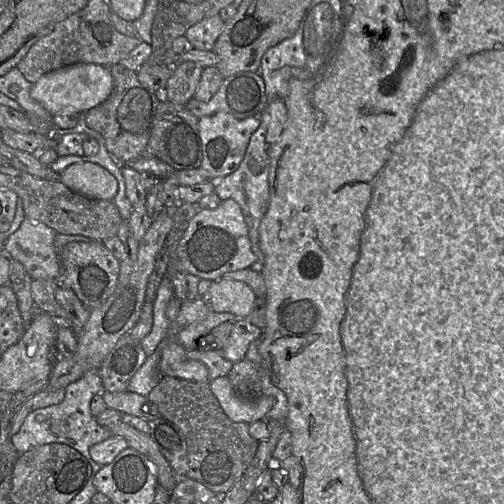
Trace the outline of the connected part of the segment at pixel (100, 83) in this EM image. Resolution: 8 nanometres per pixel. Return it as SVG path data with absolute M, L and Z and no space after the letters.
M78 63L43 75L32 85L30 96L51 115L61 112L85 113L106 101L113 86L114 80L108 67L94 63Z

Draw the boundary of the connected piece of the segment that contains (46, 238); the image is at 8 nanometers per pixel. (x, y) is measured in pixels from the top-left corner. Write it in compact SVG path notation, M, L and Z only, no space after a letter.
M26 218L7 239L3 251L21 263L33 280L58 280L61 264L54 246L56 234L45 224Z

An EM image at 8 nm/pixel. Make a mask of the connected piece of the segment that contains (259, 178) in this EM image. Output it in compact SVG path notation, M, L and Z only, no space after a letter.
M261 119L260 126L251 135L249 143L239 167L231 174L215 181L215 193L224 201L235 200L242 209L244 220L248 227L248 236L251 242L251 249L257 256L257 261L250 268L255 271L262 271L264 255L259 247L259 227L264 214L269 205L269 173L270 159L268 154L268 144L266 143L267 126Z

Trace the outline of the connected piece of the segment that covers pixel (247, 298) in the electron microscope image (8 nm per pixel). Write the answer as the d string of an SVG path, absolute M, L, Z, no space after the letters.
M220 278L210 286L210 308L214 312L246 318L253 309L255 299L252 289L242 281Z

